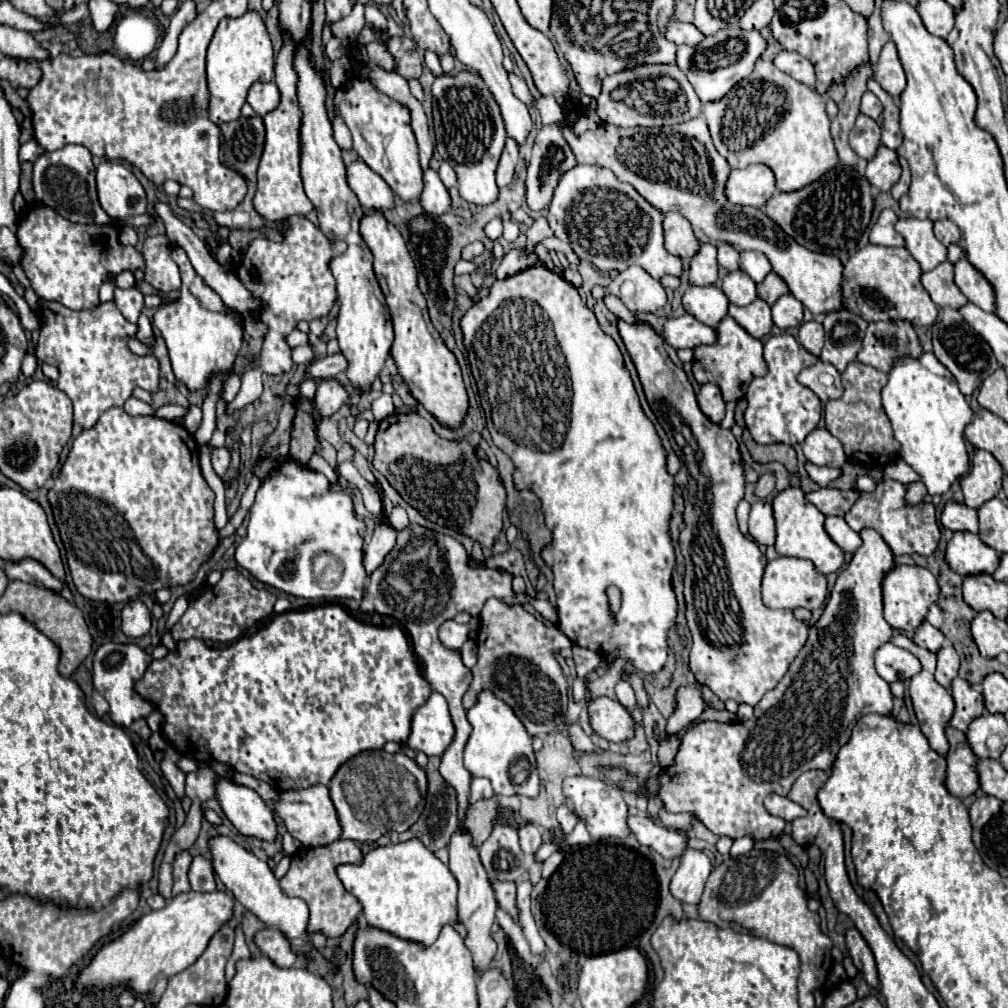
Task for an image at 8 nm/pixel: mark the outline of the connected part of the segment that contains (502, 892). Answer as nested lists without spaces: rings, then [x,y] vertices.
[[[490,879],[492,889],[496,893],[496,901],[500,905],[500,909],[504,909],[506,913],[512,915],[512,919],[518,921],[518,909],[516,909],[516,885],[514,883],[504,883],[504,881],[496,881]]]

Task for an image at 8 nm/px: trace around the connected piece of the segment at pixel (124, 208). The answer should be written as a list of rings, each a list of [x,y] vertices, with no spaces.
[[[102,161],[96,169],[98,199],[102,209],[116,219],[146,213],[146,193],[132,171],[122,163]]]

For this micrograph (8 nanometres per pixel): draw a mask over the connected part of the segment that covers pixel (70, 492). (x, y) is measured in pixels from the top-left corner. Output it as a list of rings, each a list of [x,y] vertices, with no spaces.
[[[112,407],[112,409],[104,411],[92,429],[82,431],[74,439],[68,459],[66,459],[58,479],[54,481],[54,487],[48,493],[48,501],[52,505],[54,519],[60,529],[60,537],[66,547],[70,575],[74,579],[76,589],[86,599],[92,599],[92,601],[98,599],[98,601],[108,601],[108,603],[118,603],[118,601],[126,603],[140,595],[152,595],[154,591],[164,589],[164,587],[172,589],[176,585],[186,585],[188,581],[192,581],[192,577],[196,575],[200,565],[210,559],[210,555],[218,543],[218,533],[214,529],[214,491],[206,485],[206,481],[202,477],[198,457],[200,457],[200,447],[196,445],[192,435],[190,435],[190,443],[188,443],[188,431],[180,423],[170,423],[160,417],[130,417],[122,407]]]

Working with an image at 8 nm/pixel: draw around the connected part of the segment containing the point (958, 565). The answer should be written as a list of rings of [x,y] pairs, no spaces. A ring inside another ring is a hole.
[[[956,531],[946,547],[946,563],[958,575],[994,573],[998,565],[998,553],[984,545],[978,535],[968,531]]]

